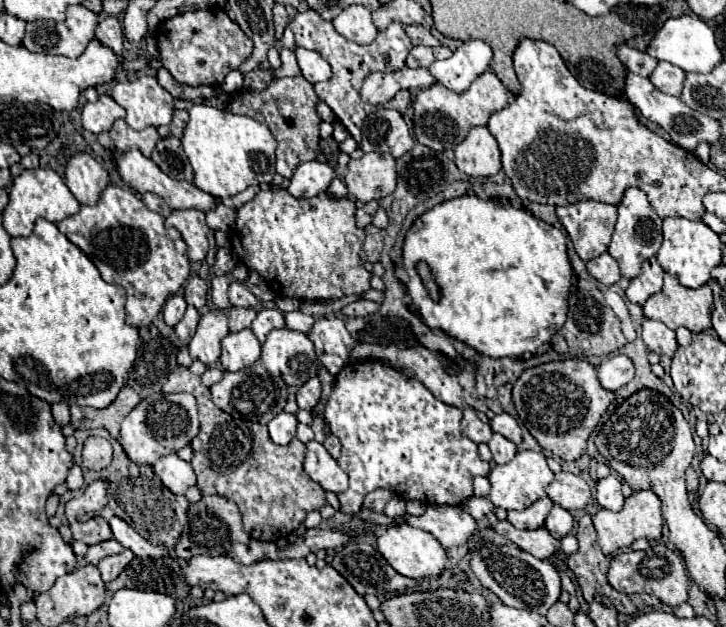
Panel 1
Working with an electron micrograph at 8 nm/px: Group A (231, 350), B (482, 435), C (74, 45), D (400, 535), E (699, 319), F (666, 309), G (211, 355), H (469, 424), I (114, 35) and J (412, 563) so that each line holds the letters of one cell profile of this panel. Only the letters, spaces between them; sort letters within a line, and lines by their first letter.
A
B H
C
D J
E F
G
I

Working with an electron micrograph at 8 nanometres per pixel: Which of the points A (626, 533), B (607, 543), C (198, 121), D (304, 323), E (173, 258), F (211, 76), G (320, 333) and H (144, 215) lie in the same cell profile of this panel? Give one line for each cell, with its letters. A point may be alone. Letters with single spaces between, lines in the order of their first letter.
A B
C
D
E H
F
G

